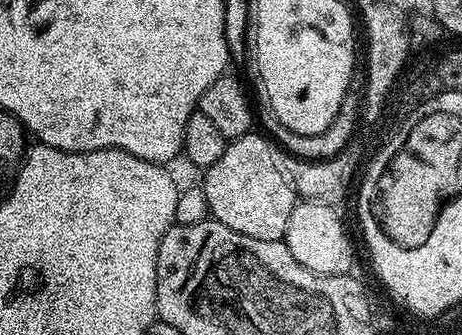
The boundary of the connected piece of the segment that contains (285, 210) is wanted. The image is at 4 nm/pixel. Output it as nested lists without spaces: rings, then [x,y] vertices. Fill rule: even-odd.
[[[253,131],[229,140],[226,151],[222,151],[221,157],[218,158],[218,163],[211,165],[203,174],[202,188],[211,220],[230,227],[230,231],[238,231],[238,235],[250,235],[250,239],[283,241],[292,209],[298,204],[298,196],[285,184],[282,175],[276,170],[272,158],[273,142],[267,136],[259,137],[258,133]]]

